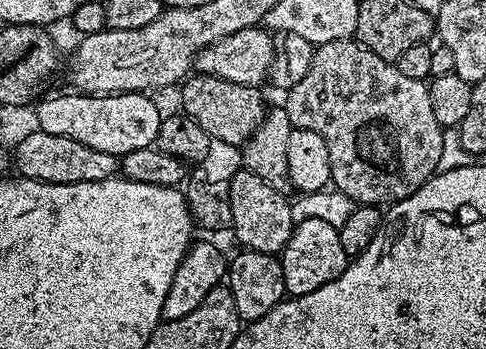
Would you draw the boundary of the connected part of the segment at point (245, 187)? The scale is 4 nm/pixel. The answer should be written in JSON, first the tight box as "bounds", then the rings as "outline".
{"bounds":[228,169,294,255],"outline":[[[238,169],[234,176],[229,176],[228,182],[230,204],[232,205],[232,232],[234,231],[235,237],[242,242],[241,246],[247,251],[259,251],[269,255],[281,253],[286,247],[288,237],[292,237],[294,232],[292,209],[290,208],[291,200],[283,192],[272,189],[272,185],[268,185],[268,181],[264,181],[264,177],[256,177],[256,173],[245,169]]]}

